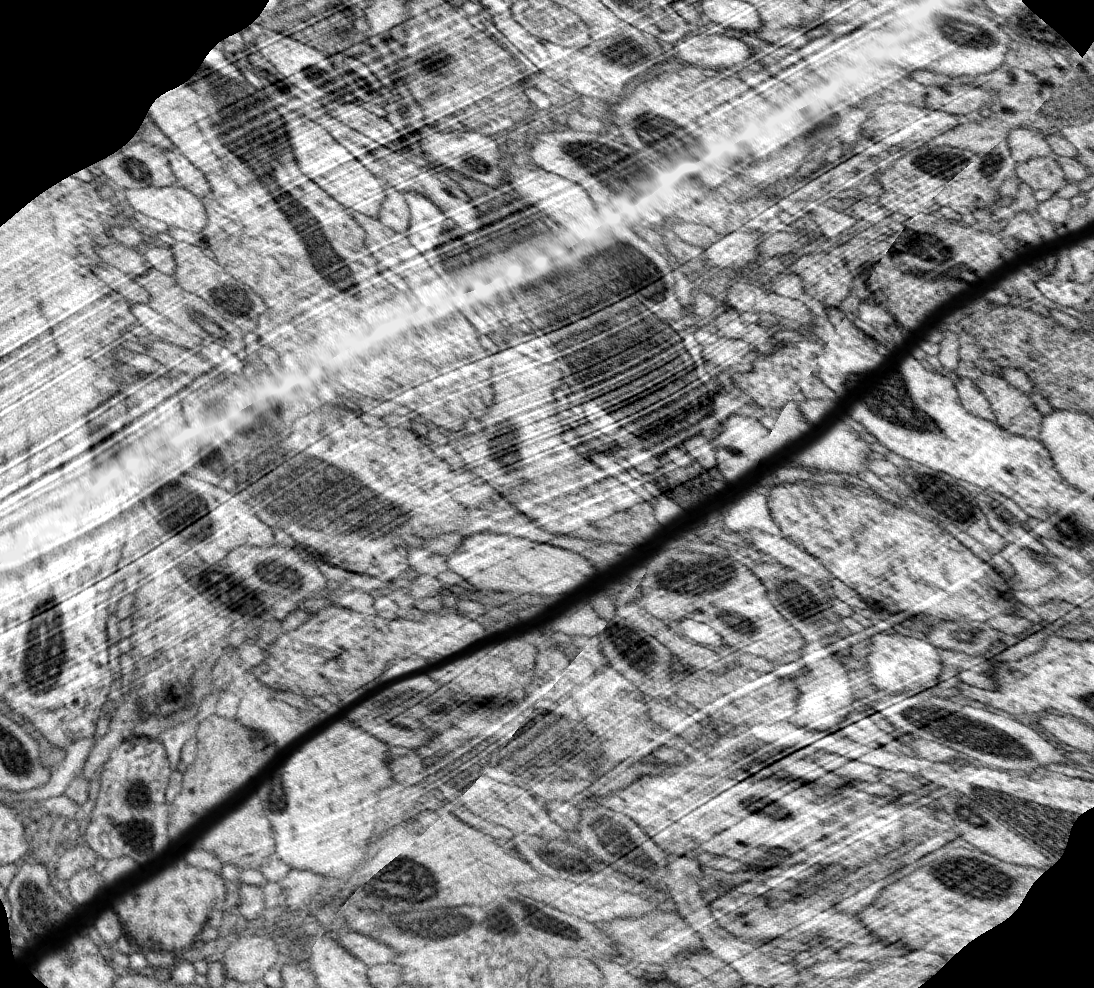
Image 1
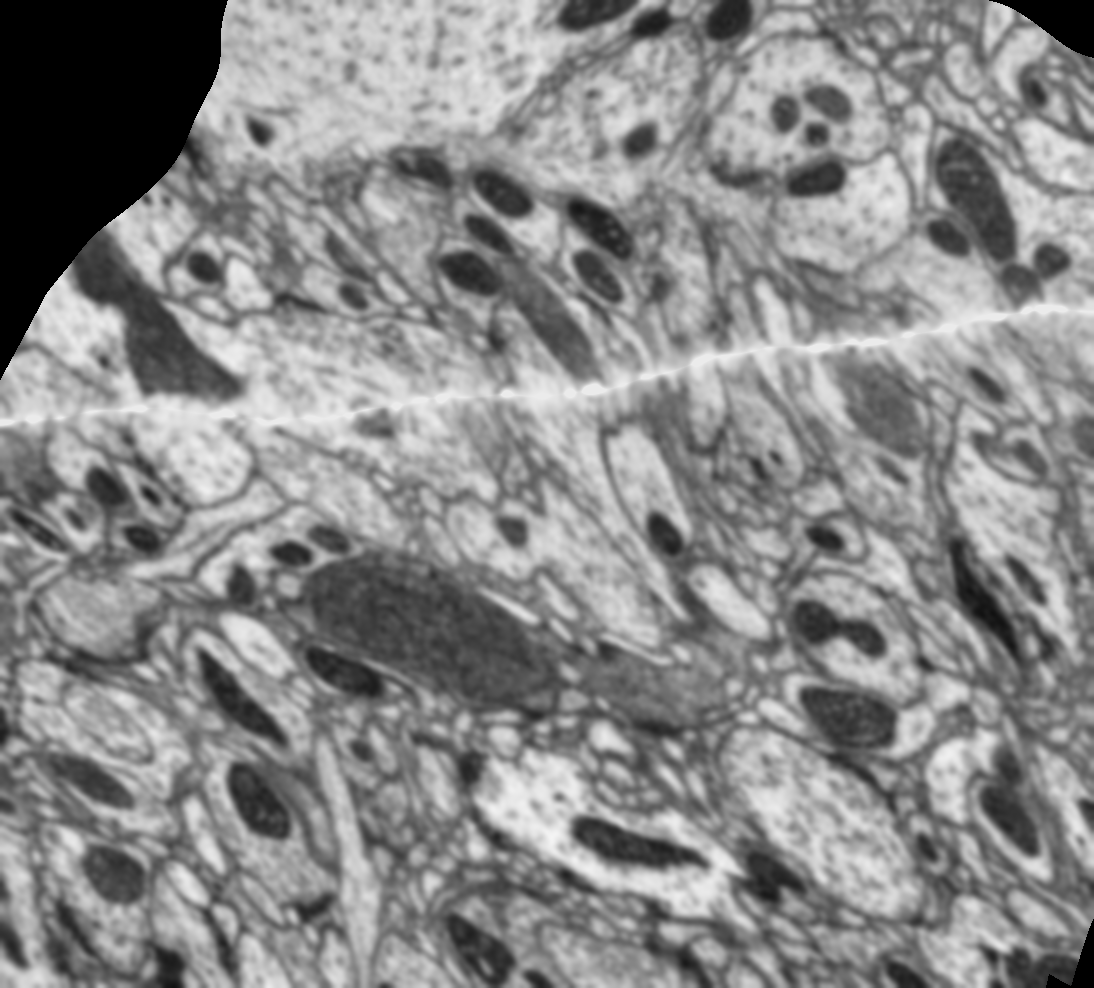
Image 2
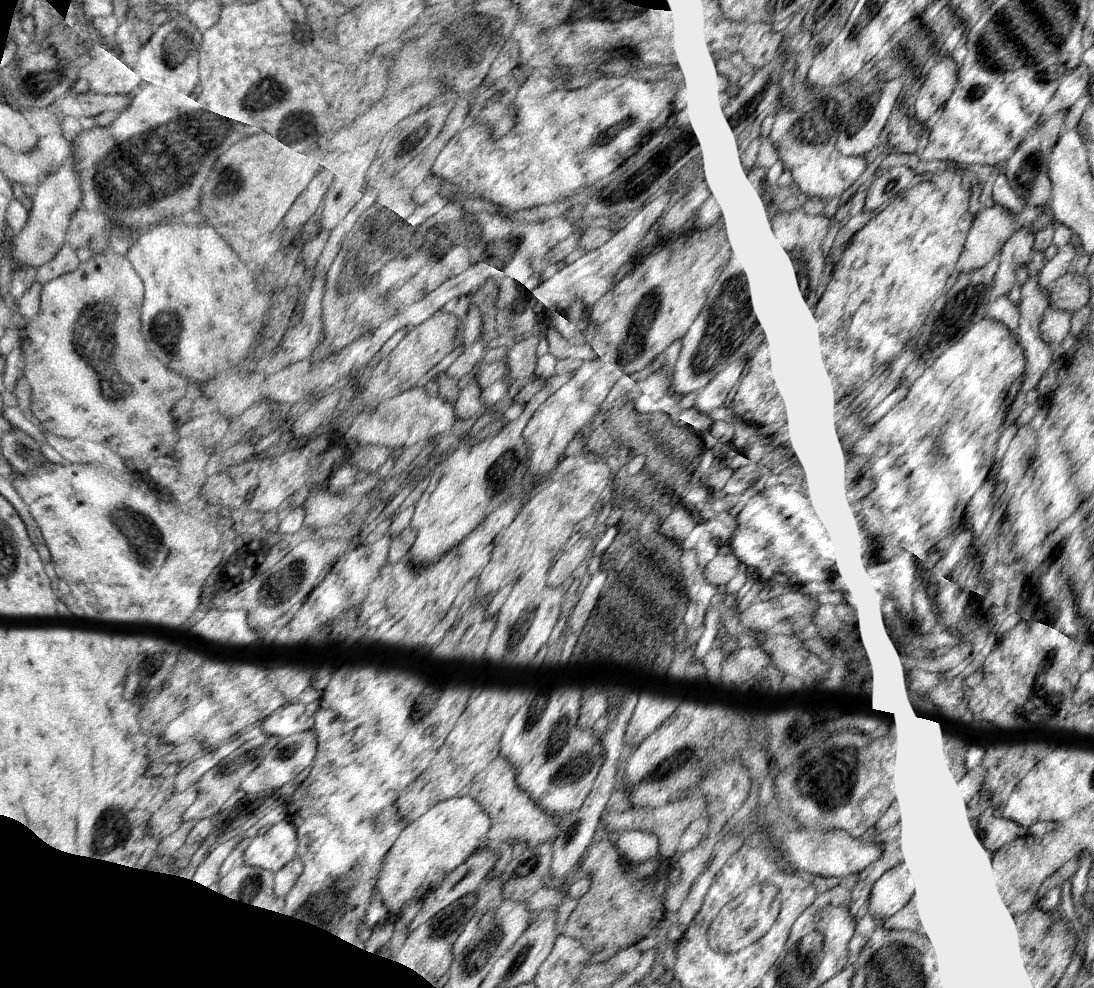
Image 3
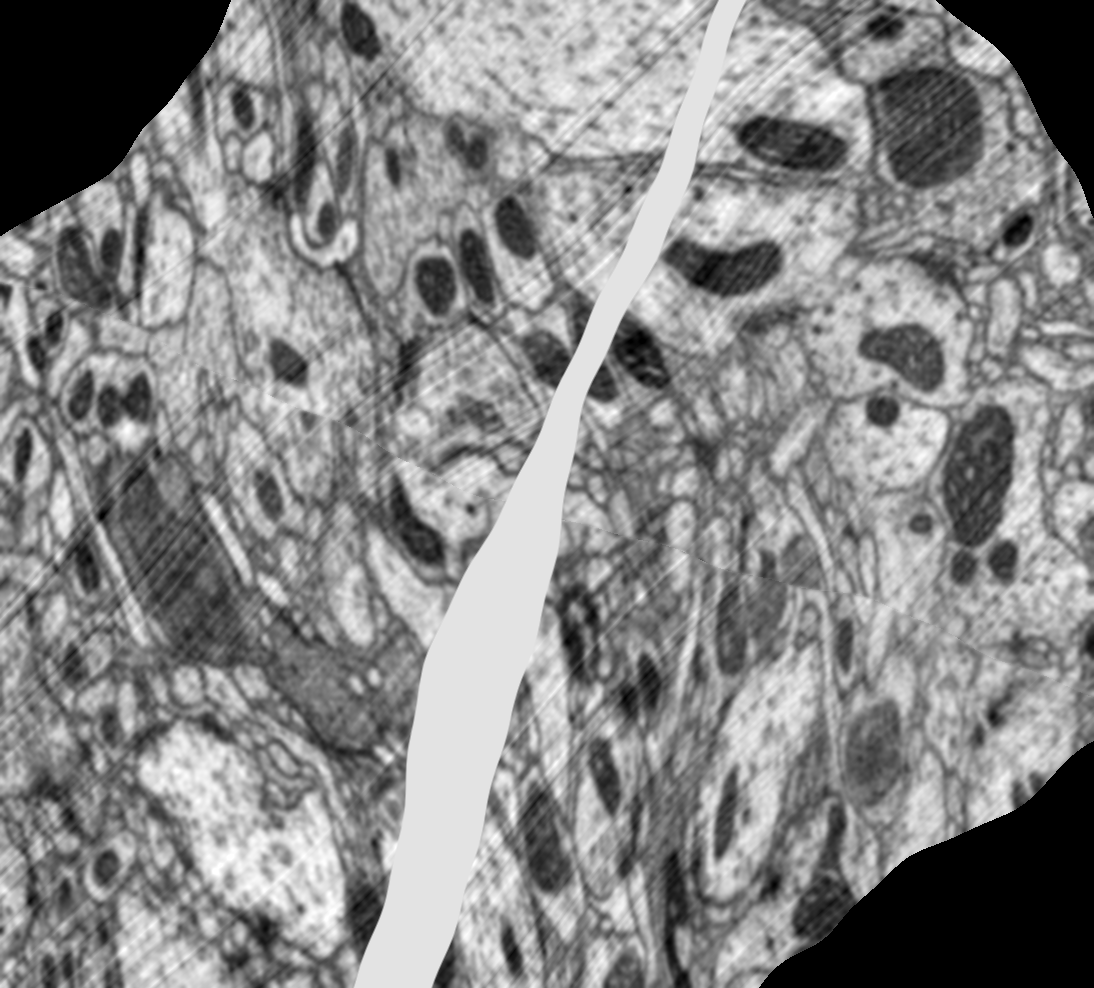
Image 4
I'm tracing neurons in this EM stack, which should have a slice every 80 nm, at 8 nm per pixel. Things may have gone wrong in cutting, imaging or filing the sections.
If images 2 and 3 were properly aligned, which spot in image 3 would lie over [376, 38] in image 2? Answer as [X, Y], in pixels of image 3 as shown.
[4, 718]

